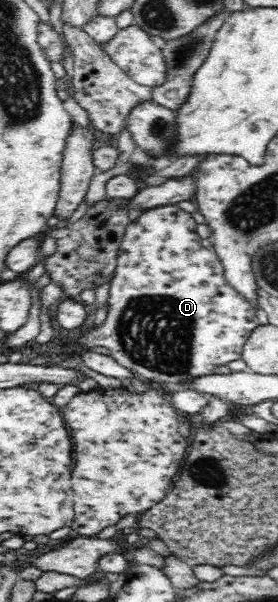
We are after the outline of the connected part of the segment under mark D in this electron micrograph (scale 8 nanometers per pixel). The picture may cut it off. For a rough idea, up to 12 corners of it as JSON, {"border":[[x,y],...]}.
{"border":[[177,204],[125,228],[76,339],[175,387],[241,359],[253,304]]}

